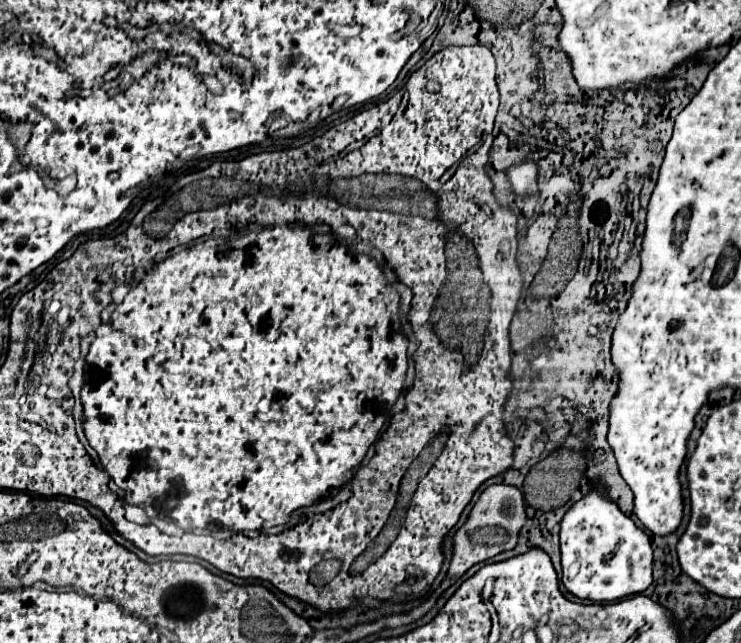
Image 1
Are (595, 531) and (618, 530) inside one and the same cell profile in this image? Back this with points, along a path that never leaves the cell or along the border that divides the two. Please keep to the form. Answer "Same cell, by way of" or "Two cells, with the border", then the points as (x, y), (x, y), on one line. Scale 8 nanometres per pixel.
Same cell, by way of (606, 539)

